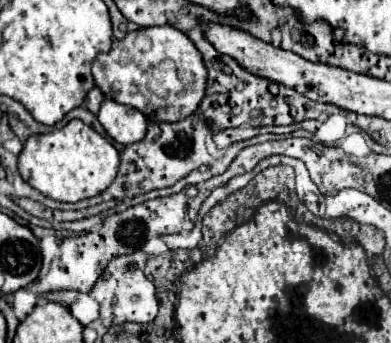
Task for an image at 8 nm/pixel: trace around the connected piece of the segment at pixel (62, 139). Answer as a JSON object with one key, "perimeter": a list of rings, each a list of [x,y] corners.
{"perimeter":[[[72,120],[64,128],[48,134],[30,136],[18,156],[20,176],[32,184],[32,188],[58,202],[78,202],[98,196],[114,182],[118,166],[118,150],[80,120]]]}

